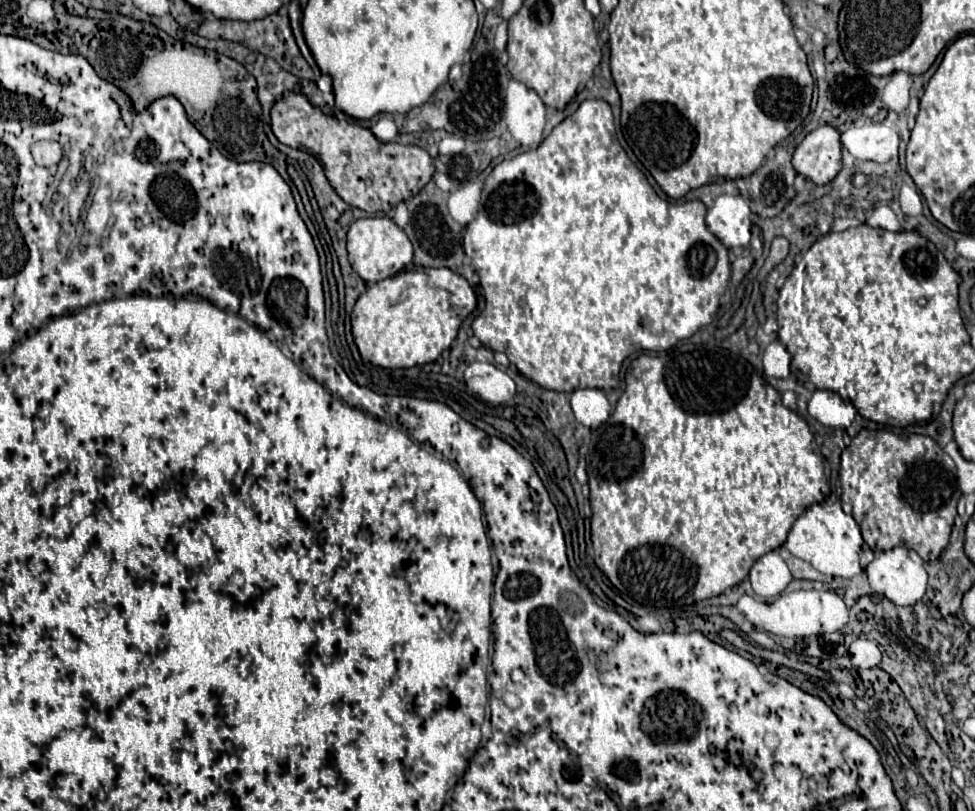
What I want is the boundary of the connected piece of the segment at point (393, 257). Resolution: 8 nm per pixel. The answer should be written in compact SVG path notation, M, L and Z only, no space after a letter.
M366 217L350 225L348 231L348 255L352 269L366 281L376 283L392 277L412 265L412 243L390 217Z

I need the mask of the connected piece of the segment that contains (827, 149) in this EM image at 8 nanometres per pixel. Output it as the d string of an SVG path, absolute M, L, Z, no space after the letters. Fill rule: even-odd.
M818 127L810 131L792 155L796 173L816 185L830 183L842 169L842 143L834 127Z

